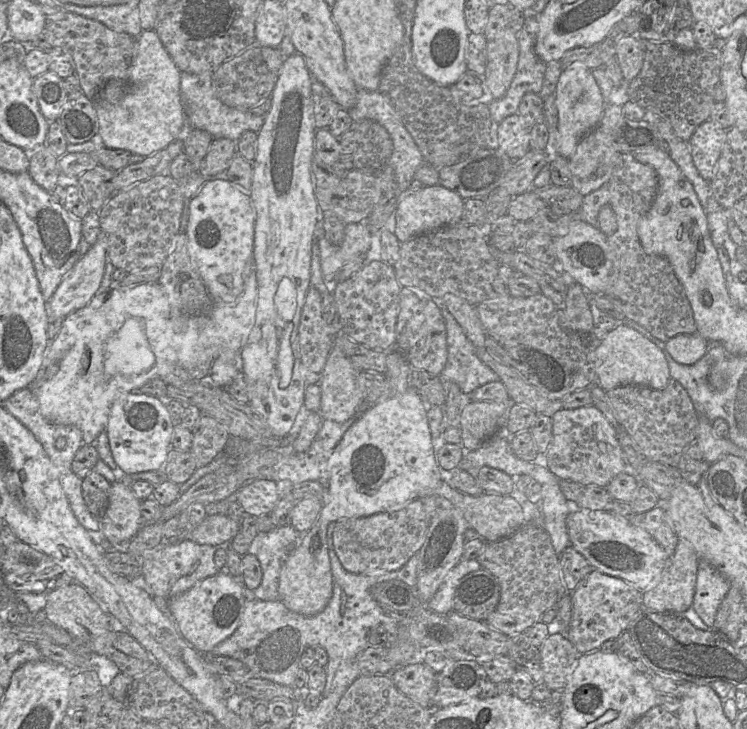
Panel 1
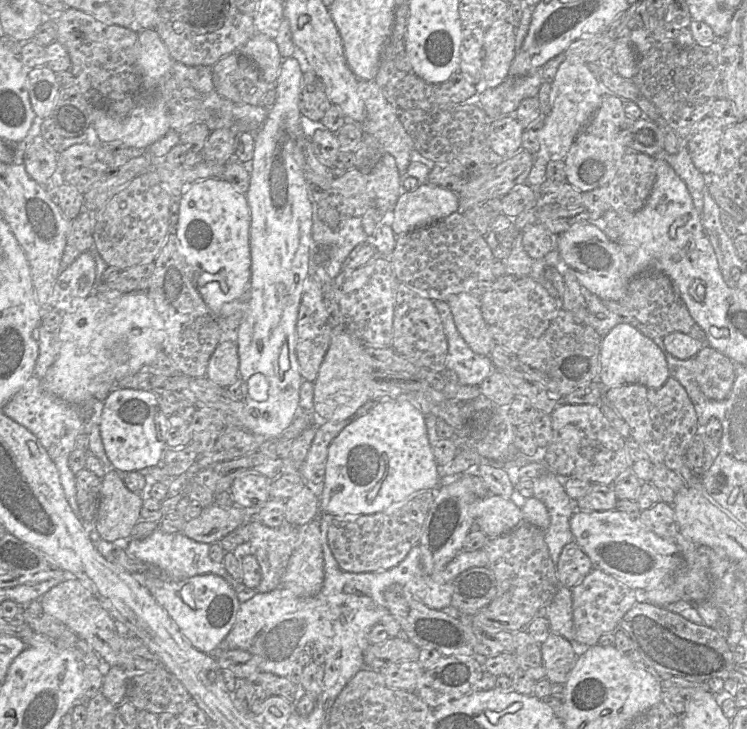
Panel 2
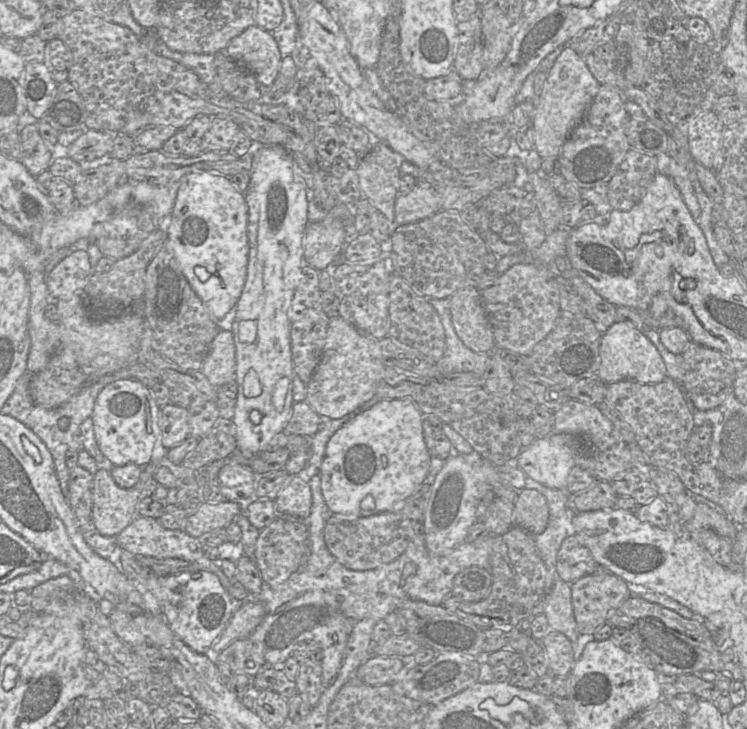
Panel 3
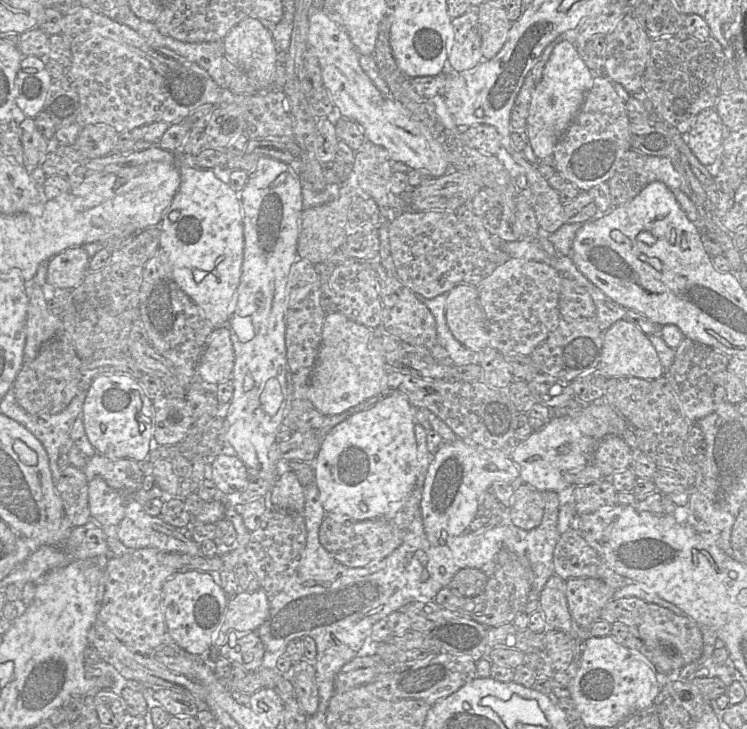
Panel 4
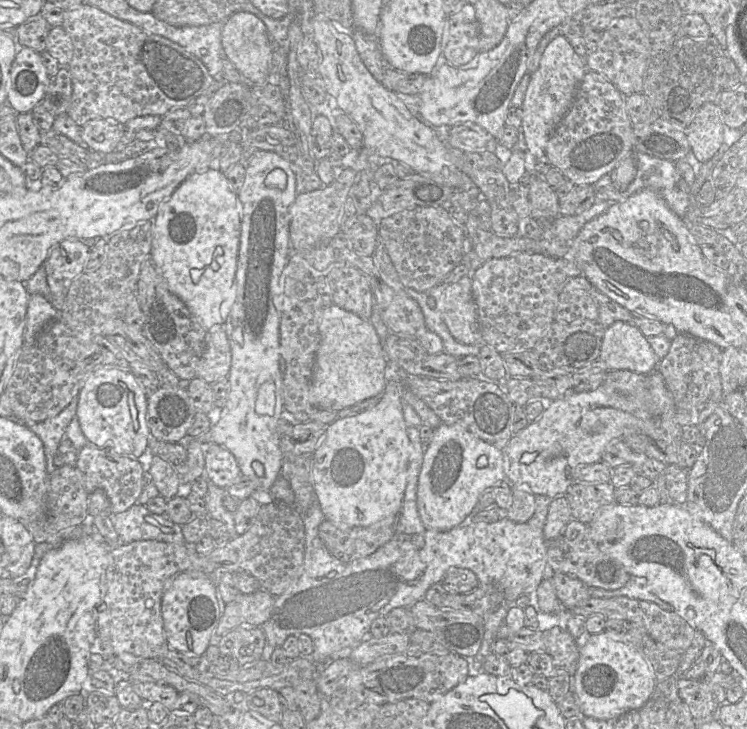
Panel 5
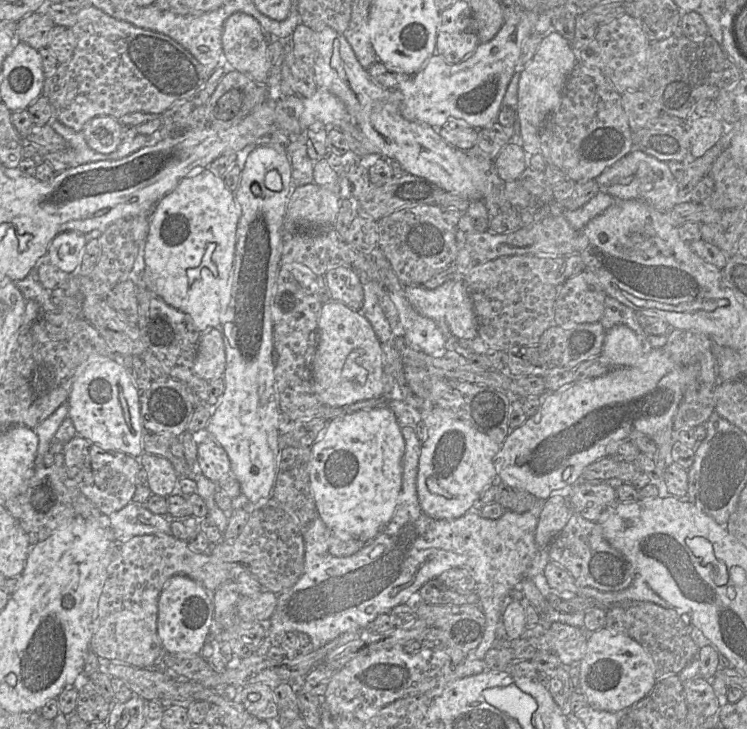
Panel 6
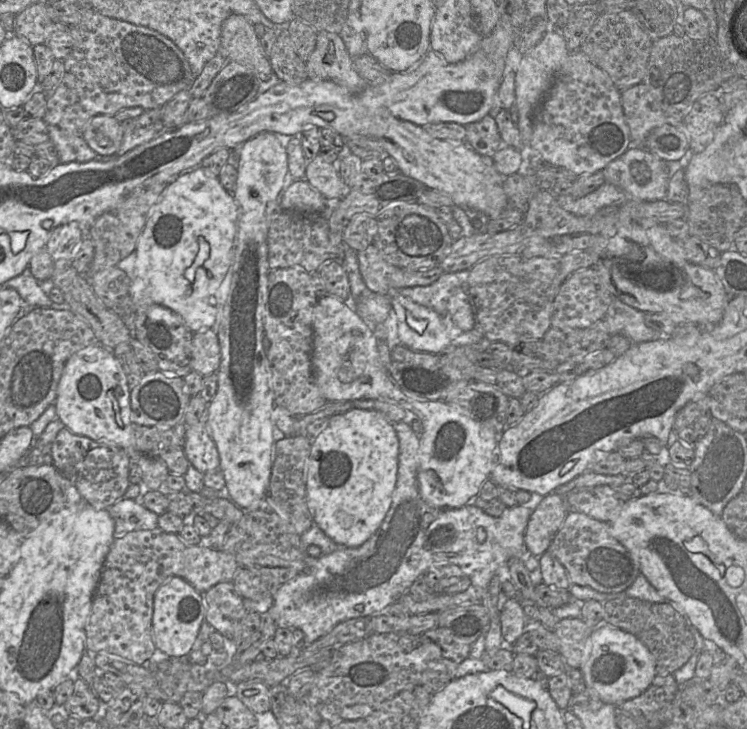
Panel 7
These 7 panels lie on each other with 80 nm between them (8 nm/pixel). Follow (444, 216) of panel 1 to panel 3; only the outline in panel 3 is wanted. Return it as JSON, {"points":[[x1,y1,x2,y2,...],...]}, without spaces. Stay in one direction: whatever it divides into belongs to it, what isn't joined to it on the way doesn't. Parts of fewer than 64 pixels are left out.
{"points":[[415,186,408,193,399,193,395,200,394,222,403,225,419,221,442,210,441,200,430,186]]}

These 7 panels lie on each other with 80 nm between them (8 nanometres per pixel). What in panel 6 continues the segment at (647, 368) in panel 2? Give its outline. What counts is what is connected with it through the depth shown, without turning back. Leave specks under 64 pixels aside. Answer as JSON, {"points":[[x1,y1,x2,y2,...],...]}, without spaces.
{"points":[[618,325,606,333,603,350,600,356,606,359,610,367,631,367,641,361,648,347,638,335,625,325]]}

